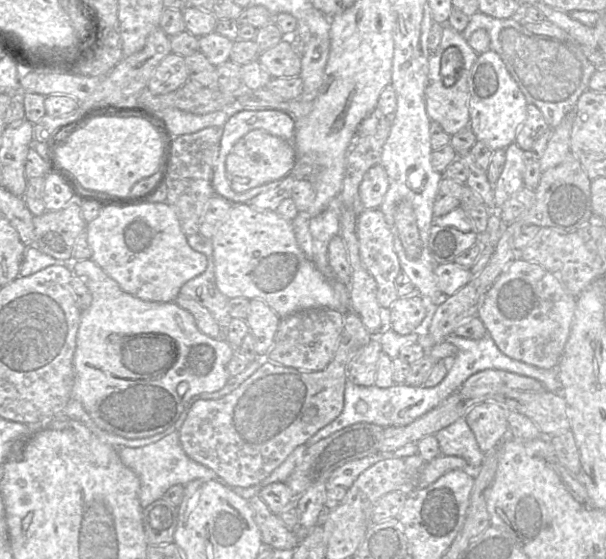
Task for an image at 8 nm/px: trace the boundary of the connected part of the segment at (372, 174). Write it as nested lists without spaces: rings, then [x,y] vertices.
[[[380,164],[371,167],[359,185],[358,193],[364,209],[377,209],[389,188],[388,175]]]

